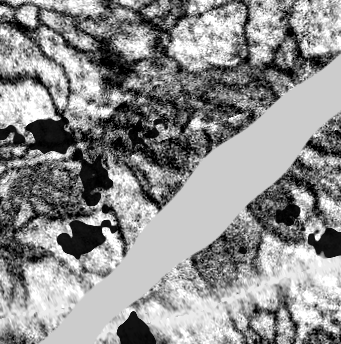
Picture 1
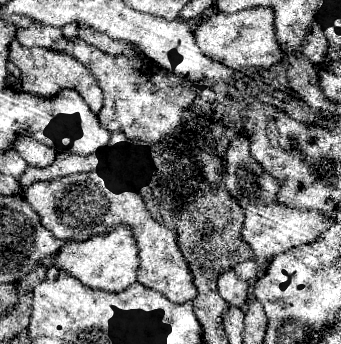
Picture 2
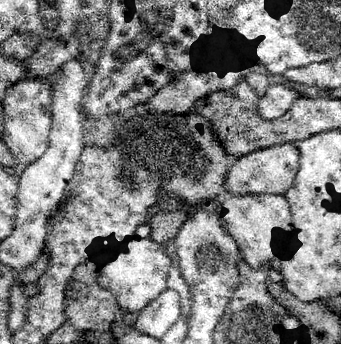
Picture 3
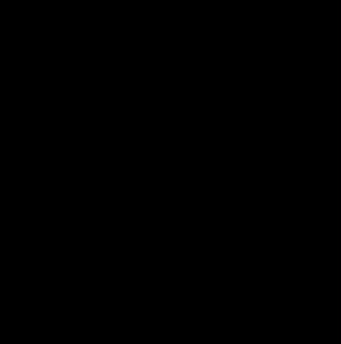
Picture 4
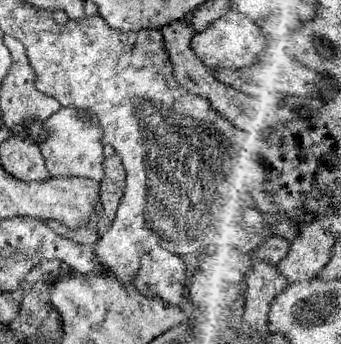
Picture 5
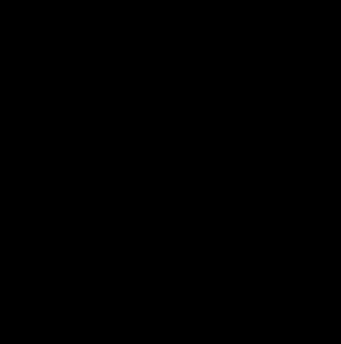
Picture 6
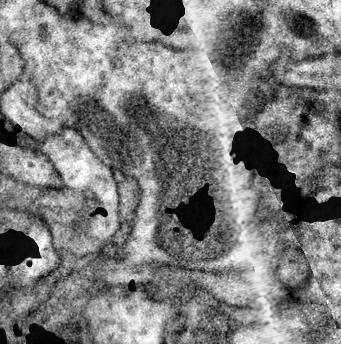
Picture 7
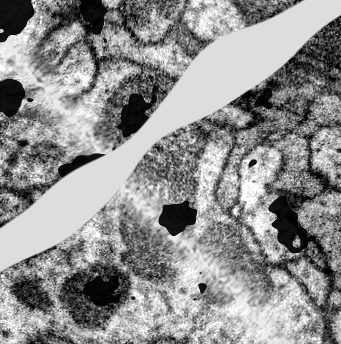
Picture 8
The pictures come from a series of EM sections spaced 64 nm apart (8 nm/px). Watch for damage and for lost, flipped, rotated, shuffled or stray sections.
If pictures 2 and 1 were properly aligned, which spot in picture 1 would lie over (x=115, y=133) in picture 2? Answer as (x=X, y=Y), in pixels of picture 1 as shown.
(x=80, y=124)

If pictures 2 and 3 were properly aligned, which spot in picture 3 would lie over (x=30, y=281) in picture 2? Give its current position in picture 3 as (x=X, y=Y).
(x=291, y=302)

